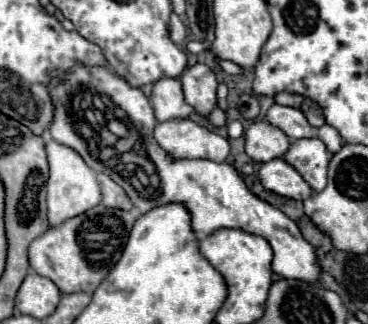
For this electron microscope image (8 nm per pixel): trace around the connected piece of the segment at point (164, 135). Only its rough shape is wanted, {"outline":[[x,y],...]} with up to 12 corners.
{"outline":[[190,119],[154,129],[174,159],[226,161],[224,137]]}

